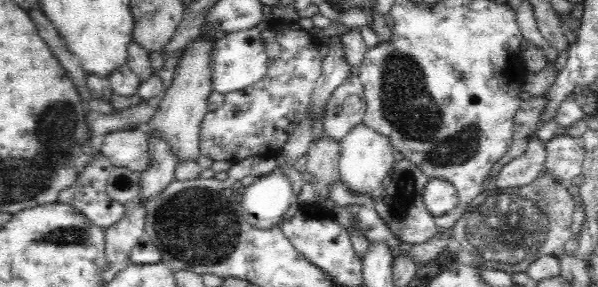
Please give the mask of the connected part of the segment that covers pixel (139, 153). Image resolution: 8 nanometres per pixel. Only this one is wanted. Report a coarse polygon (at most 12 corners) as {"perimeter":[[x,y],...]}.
{"perimeter":[[146,131],[105,136],[101,153],[114,166],[143,174],[149,167]]}

